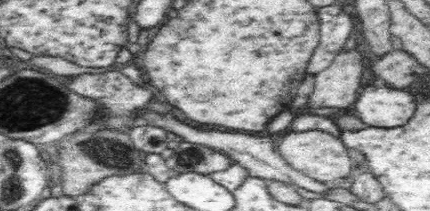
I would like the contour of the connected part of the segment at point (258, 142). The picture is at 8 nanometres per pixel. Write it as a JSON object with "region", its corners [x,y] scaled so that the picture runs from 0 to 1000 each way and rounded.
{"region":[[[351,526],[342,545],[344,588],[365,597],[367,607],[384,611],[386,626],[400,626],[416,649],[423,649],[426,668],[444,682],[467,682],[495,706],[509,711],[514,725],[528,735],[528,744],[551,763],[556,782],[563,782],[574,801],[584,844],[630,848],[635,858],[658,863],[667,872],[681,872],[691,886],[705,886],[712,900],[742,919],[765,896],[765,877],[742,867],[723,839],[709,829],[691,801],[681,801],[672,773],[667,773],[640,711],[635,711],[637,678],[626,640],[616,645],[584,645],[577,635],[560,640],[560,630],[512,630],[512,621],[463,621],[416,583],[402,564],[402,540],[391,540],[381,559]]]}

